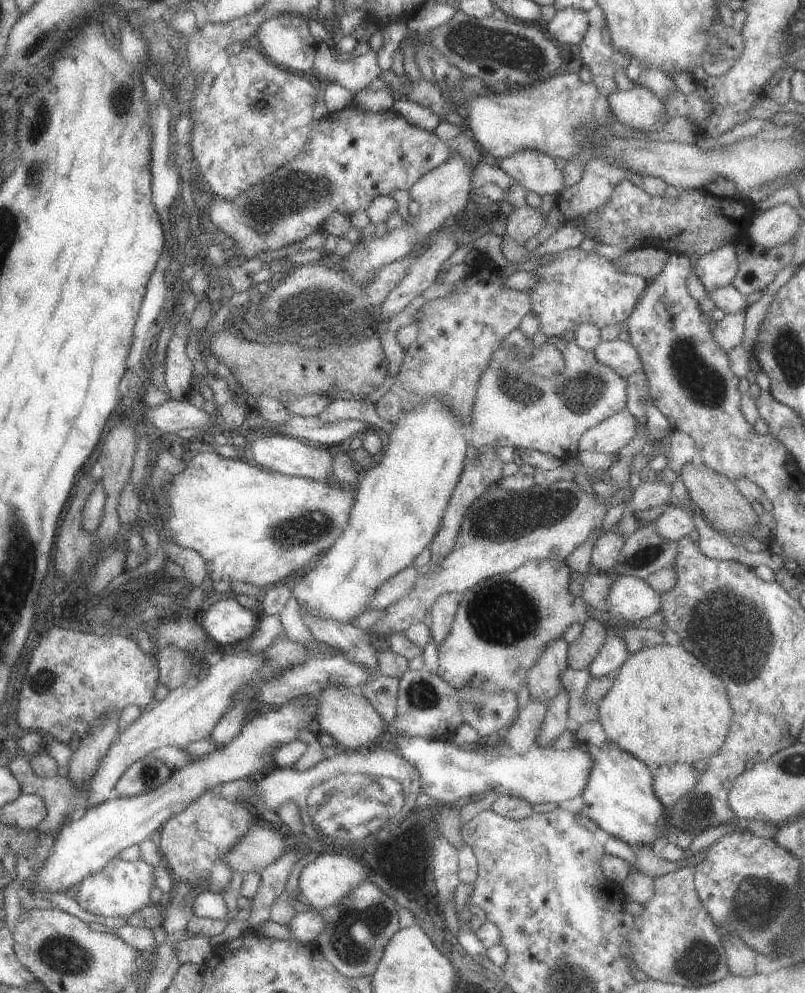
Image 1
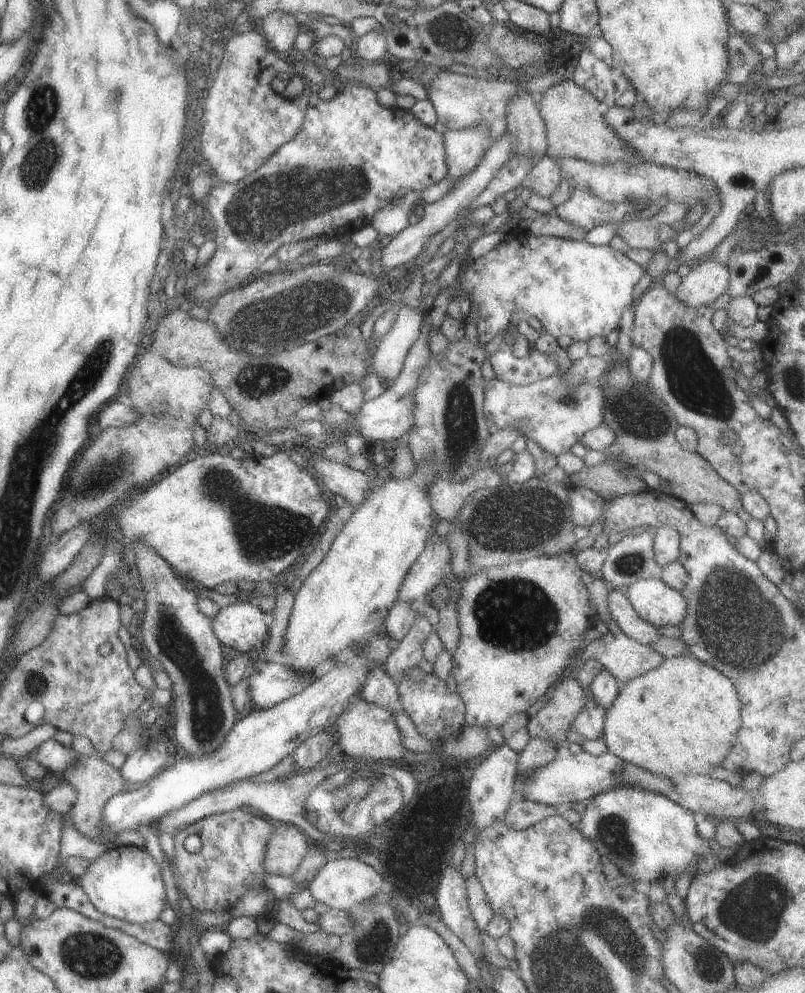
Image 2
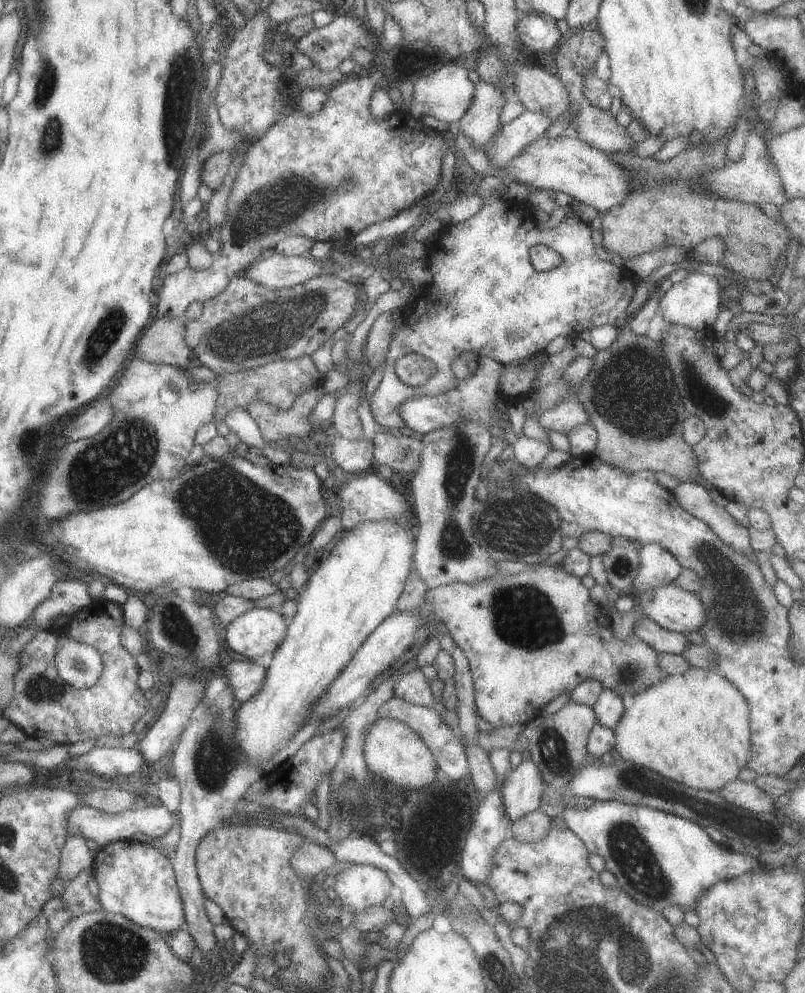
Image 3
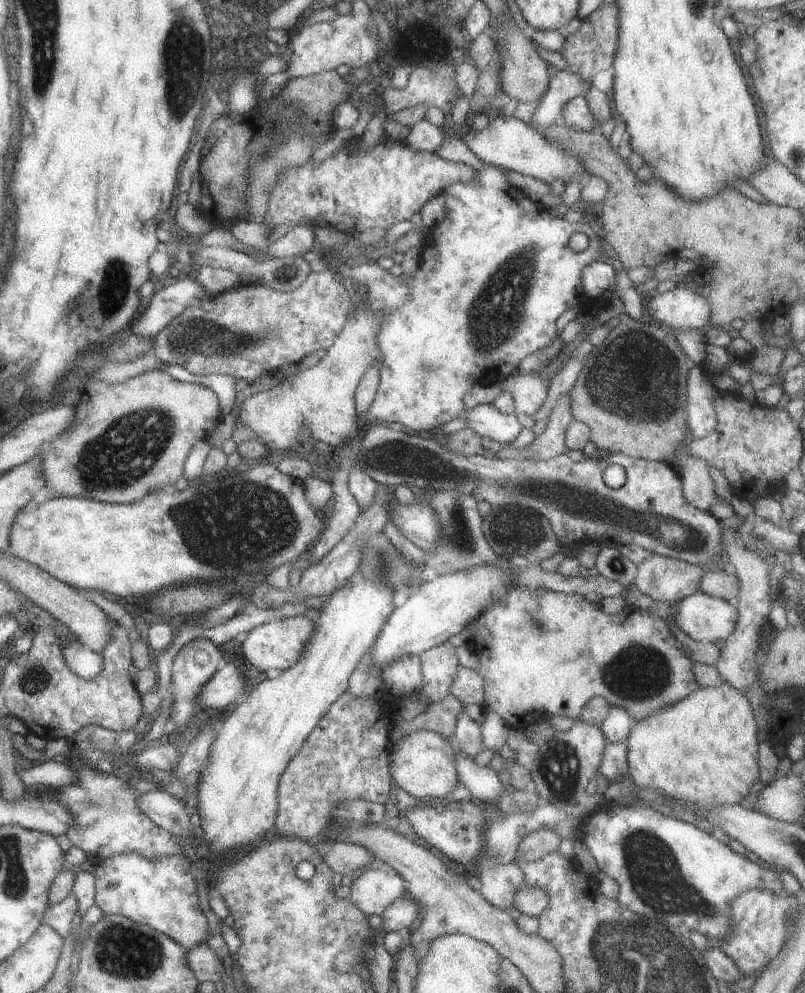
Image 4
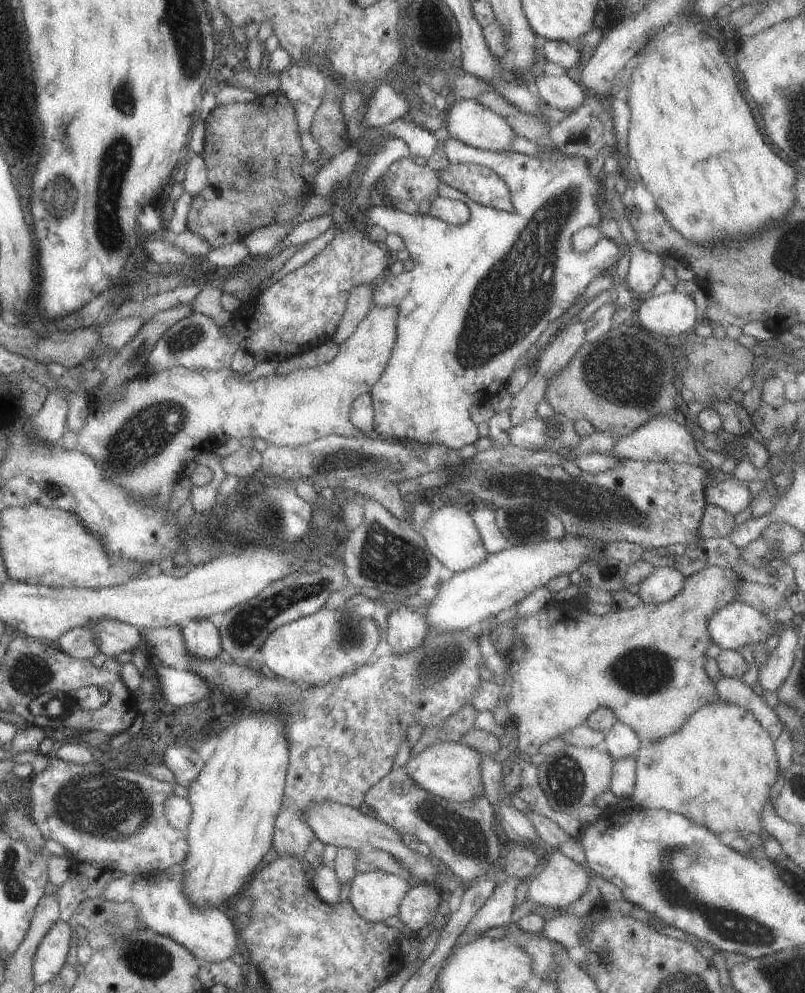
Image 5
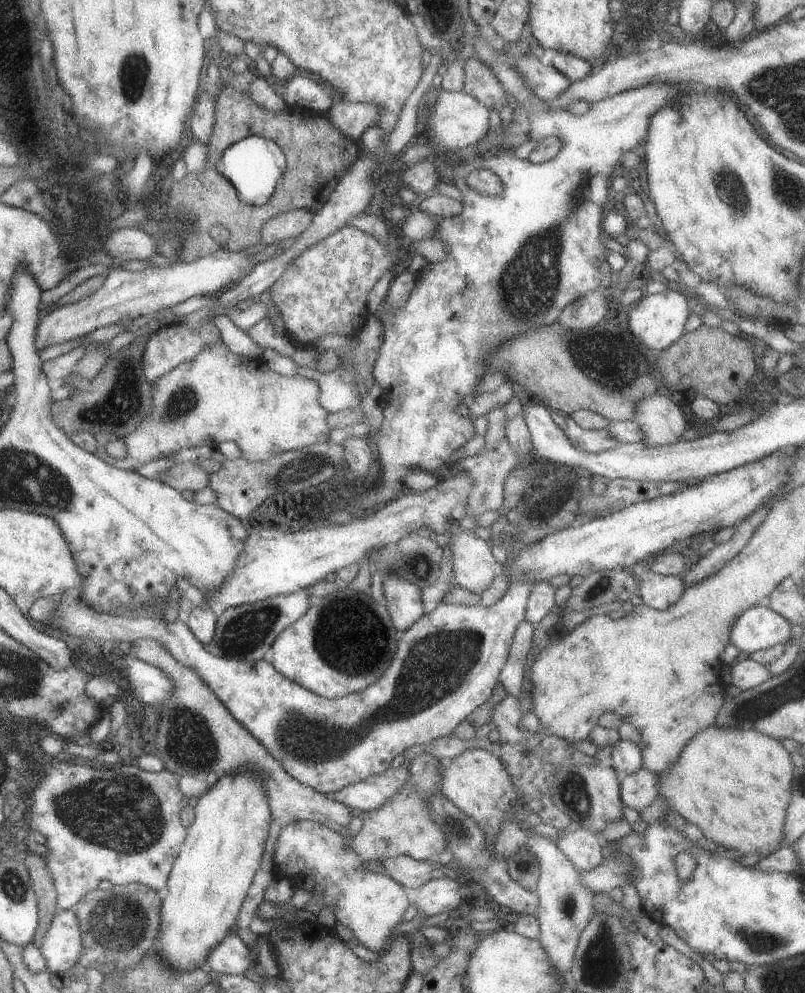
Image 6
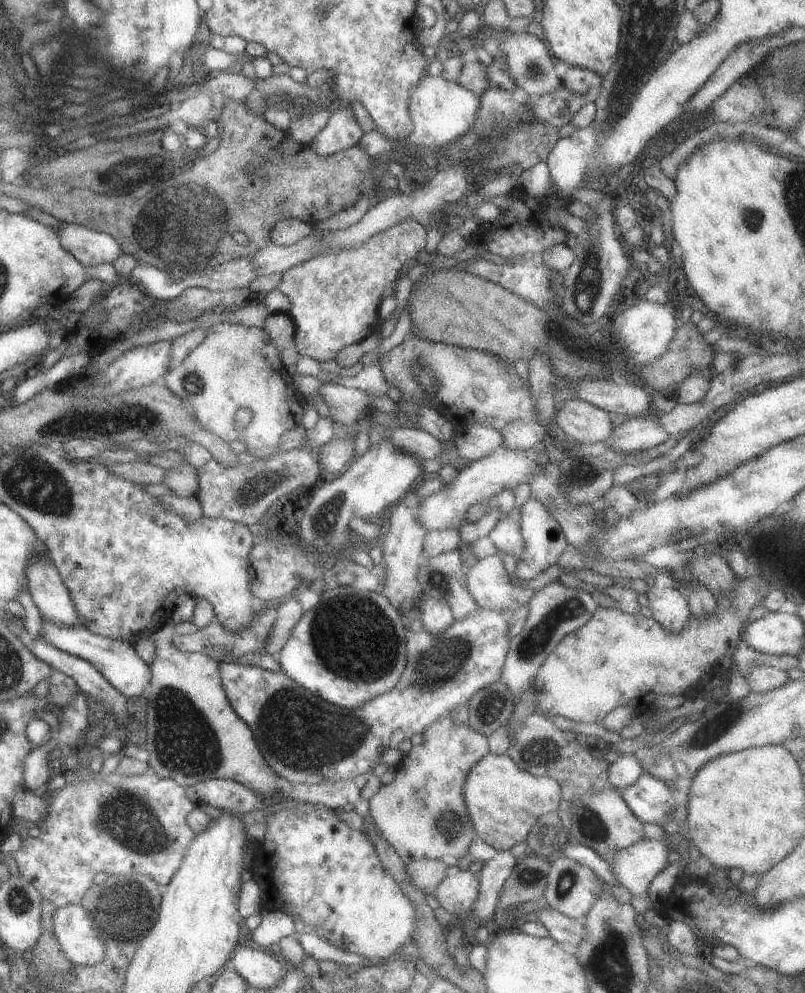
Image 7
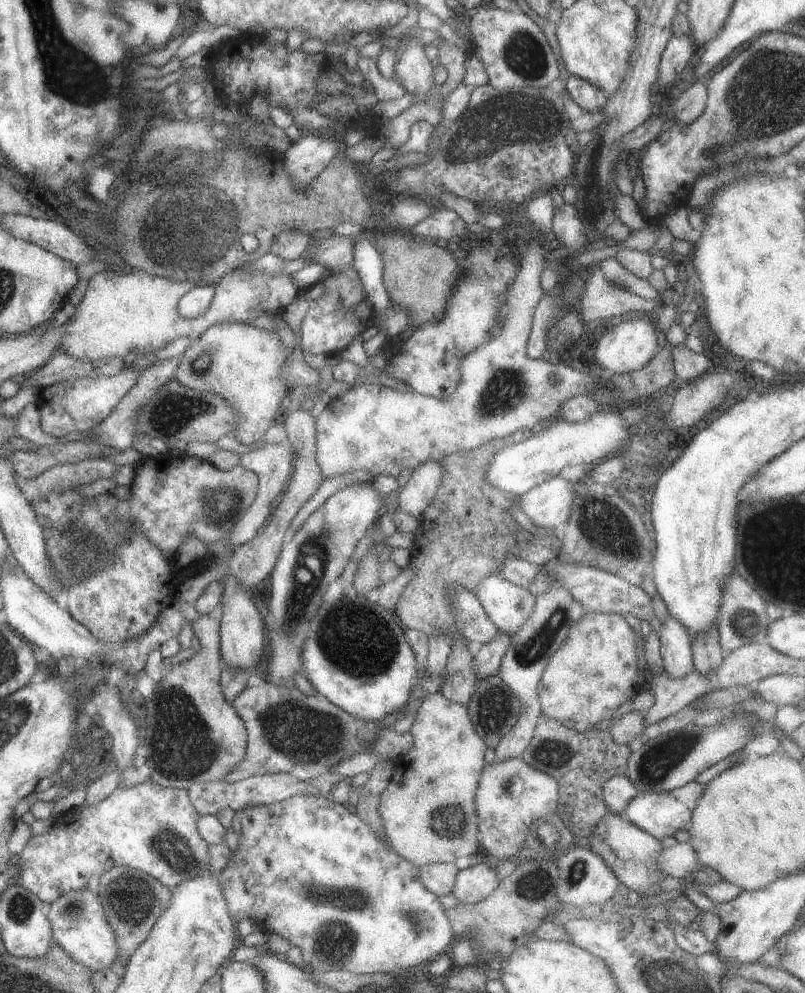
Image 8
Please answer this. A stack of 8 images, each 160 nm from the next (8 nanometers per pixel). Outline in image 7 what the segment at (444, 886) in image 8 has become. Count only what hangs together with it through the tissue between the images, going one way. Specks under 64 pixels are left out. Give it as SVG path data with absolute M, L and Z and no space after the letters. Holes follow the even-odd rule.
M419 859L408 862L404 871L413 886L426 896L432 894L439 882L448 874L450 867L438 859Z

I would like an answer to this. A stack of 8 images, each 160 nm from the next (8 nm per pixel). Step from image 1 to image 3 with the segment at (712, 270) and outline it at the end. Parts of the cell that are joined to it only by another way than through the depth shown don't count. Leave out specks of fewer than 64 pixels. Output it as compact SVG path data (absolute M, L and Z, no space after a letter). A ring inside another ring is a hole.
M689 271L687 276L673 284L658 301L657 313L669 324L679 324L685 328L710 328L721 310L720 286L709 274Z

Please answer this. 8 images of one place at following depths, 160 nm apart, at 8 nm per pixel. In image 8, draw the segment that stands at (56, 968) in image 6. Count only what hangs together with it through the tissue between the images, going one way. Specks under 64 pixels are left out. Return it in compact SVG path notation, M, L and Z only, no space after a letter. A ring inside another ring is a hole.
M90 889L67 891L48 903L49 911L46 915L50 924L52 940L63 952L77 964L90 968L92 972L107 968L116 960L116 938L106 922L98 896Z

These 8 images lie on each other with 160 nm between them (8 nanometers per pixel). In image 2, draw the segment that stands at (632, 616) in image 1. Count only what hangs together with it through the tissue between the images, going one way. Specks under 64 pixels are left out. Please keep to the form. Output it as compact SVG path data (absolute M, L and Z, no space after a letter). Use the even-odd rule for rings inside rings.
M655 577L633 581L622 592L637 616L655 627L678 625L685 618L682 594Z

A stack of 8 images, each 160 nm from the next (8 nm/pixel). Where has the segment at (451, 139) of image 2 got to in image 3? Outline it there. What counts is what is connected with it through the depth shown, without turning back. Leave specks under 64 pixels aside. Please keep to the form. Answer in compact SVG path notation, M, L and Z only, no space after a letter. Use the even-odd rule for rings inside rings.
M477 82L473 100L458 122L457 134L463 134L471 140L476 151L483 152L487 141L500 127L499 114L506 100L507 97L503 96L503 92L497 86L491 86L487 82Z

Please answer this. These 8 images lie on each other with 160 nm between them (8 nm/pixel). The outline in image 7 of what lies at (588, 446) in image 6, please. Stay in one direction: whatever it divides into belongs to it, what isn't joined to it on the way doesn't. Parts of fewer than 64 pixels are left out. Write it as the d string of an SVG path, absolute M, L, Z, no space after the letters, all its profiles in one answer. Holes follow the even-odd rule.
M637 415L624 420L607 435L603 441L607 449L618 453L645 450L665 441L668 438L658 423L658 418L651 415Z

